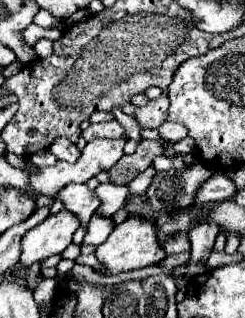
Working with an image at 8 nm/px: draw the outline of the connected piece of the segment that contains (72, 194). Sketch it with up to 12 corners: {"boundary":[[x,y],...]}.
{"boundary":[[85,184],[61,188],[55,200],[89,224],[99,198]]}

